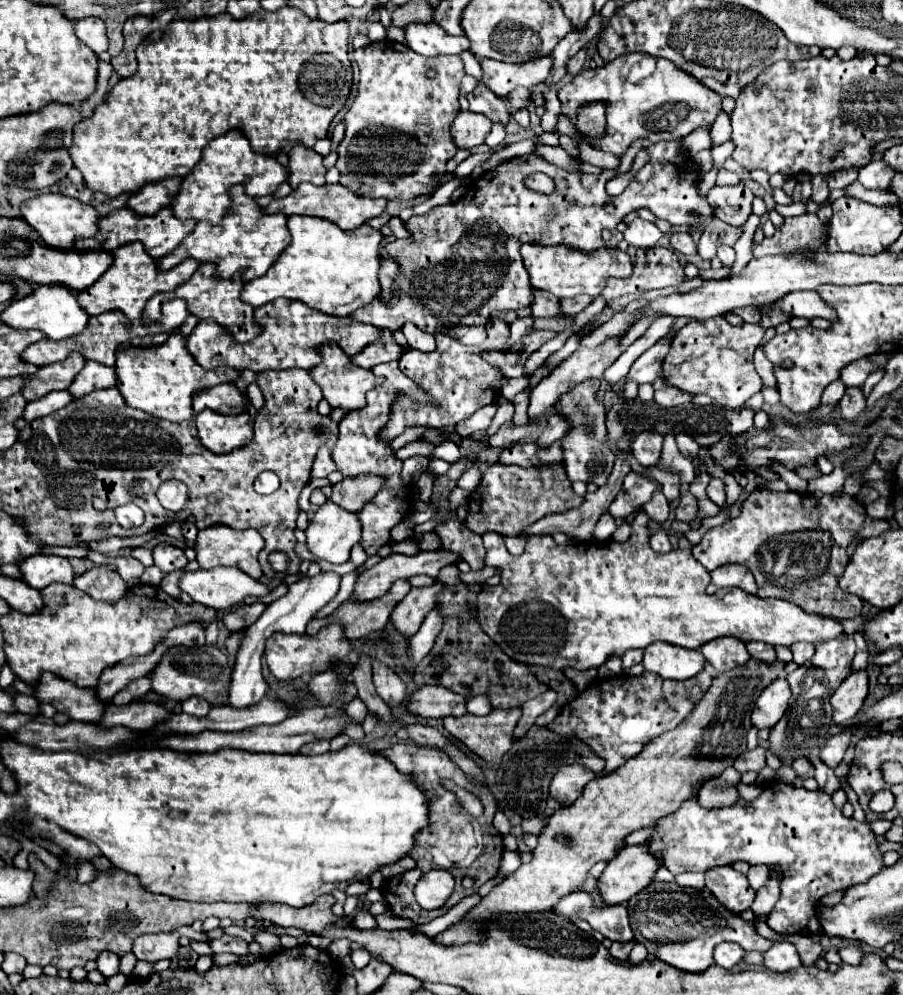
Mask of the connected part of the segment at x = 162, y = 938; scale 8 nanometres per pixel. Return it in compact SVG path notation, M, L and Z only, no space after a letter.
M182 926L174 932L170 932L170 934L138 936L134 940L132 952L138 960L146 960L146 962L156 962L156 960L162 960L162 958L174 958L178 954L178 948L180 948L180 944L178 944L180 936L206 943L211 940L204 932L196 932L191 926Z

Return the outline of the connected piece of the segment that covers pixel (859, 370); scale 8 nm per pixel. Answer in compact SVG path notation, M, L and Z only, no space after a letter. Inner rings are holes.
M874 354L872 358L856 360L856 362L850 362L848 366L844 366L840 378L846 386L862 386L870 372L874 372L876 368L884 368L884 366L886 366L886 356Z

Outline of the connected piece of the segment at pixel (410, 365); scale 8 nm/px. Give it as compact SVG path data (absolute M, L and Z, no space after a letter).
M436 334L436 350L430 354L422 354L416 350L404 352L398 366L400 370L412 378L424 392L428 392L430 402L428 404L416 404L416 400L408 400L408 396L400 396L396 404L392 404L392 420L388 420L388 426L384 426L378 435L379 442L386 444L392 442L396 436L400 436L406 426L430 426L430 428L444 428L454 426L460 420L466 420L480 408L480 394L492 392L494 396L500 394L502 388L502 372L498 366L488 364L482 358L484 350L464 346L452 336Z

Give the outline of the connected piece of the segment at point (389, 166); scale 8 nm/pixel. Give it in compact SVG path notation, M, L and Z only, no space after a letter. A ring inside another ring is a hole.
M380 40L372 42L366 48L354 50L354 60L360 68L358 92L348 108L344 122L346 134L338 146L336 168L342 174L340 184L348 190L358 192L368 198L388 198L388 200L412 200L416 196L432 194L444 182L446 162L456 154L456 144L448 136L452 120L460 112L458 96L460 82L466 76L464 62L460 56L420 56L408 46ZM434 70L434 78L428 78L428 72Z

